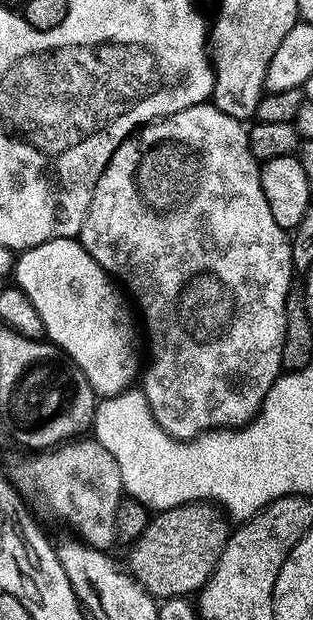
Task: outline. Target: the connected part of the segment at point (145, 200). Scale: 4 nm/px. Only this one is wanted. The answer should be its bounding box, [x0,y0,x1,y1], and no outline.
[82,103,295,440]

